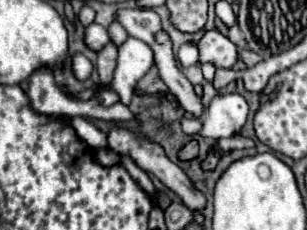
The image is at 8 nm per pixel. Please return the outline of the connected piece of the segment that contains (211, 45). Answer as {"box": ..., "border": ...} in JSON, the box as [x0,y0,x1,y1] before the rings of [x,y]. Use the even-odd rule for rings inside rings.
{"box":[198,29,238,69],"border":[[[218,29],[206,31],[198,47],[200,47],[200,63],[214,63],[216,67],[230,69],[238,59],[236,45],[222,33],[218,33]]]}

